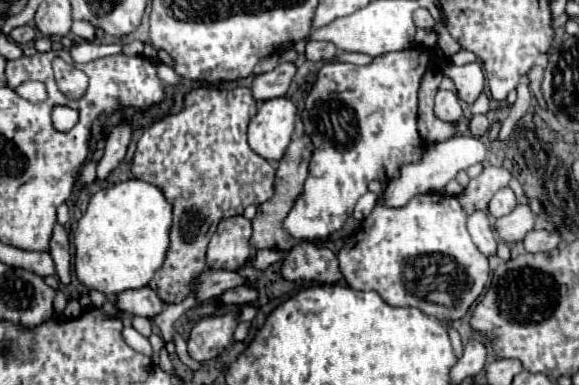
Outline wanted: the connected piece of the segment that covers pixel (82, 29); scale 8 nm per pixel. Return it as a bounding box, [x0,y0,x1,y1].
[71,21,95,39]

